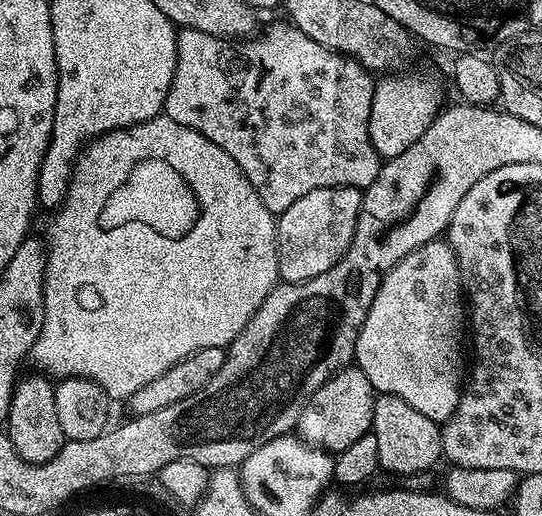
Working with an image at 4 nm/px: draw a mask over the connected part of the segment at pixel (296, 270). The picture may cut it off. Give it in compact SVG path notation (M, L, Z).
M318 189L301 195L293 207L278 214L275 226L280 282L302 286L317 275L325 275L345 255L355 234L359 210L363 207L363 193L358 189Z

